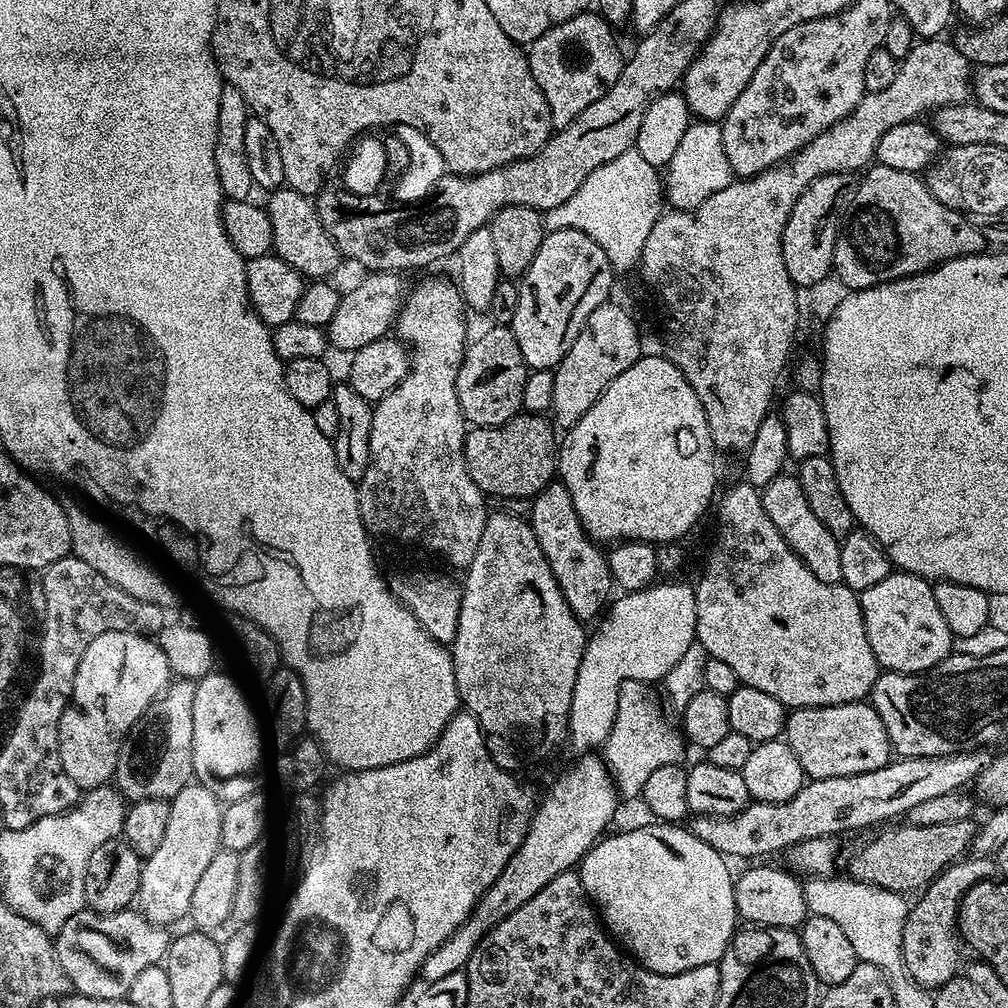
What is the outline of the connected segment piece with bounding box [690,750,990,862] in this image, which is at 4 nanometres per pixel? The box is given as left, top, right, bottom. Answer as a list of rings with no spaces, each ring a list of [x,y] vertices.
[[[984,750],[954,752],[951,756],[930,758],[896,758],[886,766],[866,774],[809,779],[798,790],[798,794],[794,794],[794,798],[787,802],[752,802],[733,816],[696,816],[693,824],[690,824],[690,830],[702,838],[706,846],[714,846],[721,856],[741,856],[748,860],[744,862],[752,862],[755,856],[783,853],[798,842],[806,842],[810,838],[839,837],[840,832],[856,832],[859,828],[875,829],[885,822],[907,817],[914,806],[930,798],[938,798],[938,794],[967,789],[988,765],[989,759],[989,753]]]

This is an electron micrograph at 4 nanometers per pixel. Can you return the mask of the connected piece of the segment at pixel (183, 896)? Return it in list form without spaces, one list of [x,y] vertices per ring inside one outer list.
[[[189,782],[177,796],[167,801],[166,830],[158,850],[141,863],[135,907],[151,924],[172,926],[181,916],[187,917],[189,900],[199,875],[210,858],[219,851],[221,801],[199,782]]]

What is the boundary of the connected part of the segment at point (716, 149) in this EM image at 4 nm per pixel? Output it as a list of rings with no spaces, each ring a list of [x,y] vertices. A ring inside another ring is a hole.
[[[697,119],[689,123],[686,134],[682,134],[682,142],[674,158],[666,166],[663,177],[664,194],[667,203],[681,212],[691,212],[702,206],[712,192],[722,190],[734,179],[730,166],[730,158],[726,158],[726,146],[722,146],[722,130],[716,132],[720,124],[714,120]],[[668,172],[668,176],[667,176]]]

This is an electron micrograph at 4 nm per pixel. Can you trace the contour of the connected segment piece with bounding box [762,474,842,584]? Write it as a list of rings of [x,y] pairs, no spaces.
[[[788,475],[776,476],[774,482],[762,489],[766,514],[770,514],[770,522],[778,526],[778,534],[786,538],[790,550],[794,550],[794,554],[802,558],[802,562],[806,564],[810,574],[814,574],[814,578],[821,582],[839,584],[842,581],[840,540],[834,534],[830,534],[830,530],[826,530],[826,526],[822,526],[821,520],[815,516],[814,510],[810,510],[810,502],[806,502],[806,494],[802,494],[799,479],[795,475]]]

